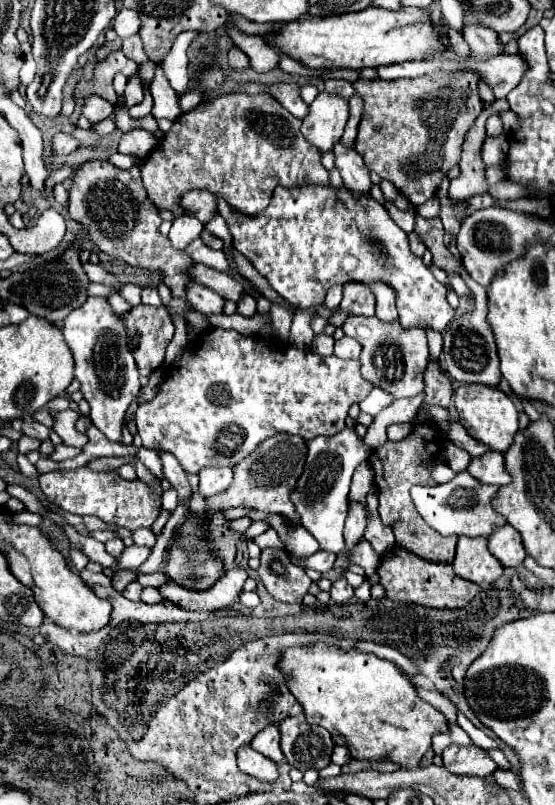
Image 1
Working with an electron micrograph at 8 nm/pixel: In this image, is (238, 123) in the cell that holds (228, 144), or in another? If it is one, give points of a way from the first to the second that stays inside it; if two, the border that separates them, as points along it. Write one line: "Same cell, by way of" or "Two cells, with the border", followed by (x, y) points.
Same cell, by way of (230, 131)

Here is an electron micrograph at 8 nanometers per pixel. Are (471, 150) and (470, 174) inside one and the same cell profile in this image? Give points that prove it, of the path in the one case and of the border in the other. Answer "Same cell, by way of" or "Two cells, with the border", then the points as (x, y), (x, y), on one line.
Same cell, by way of (468, 173)

